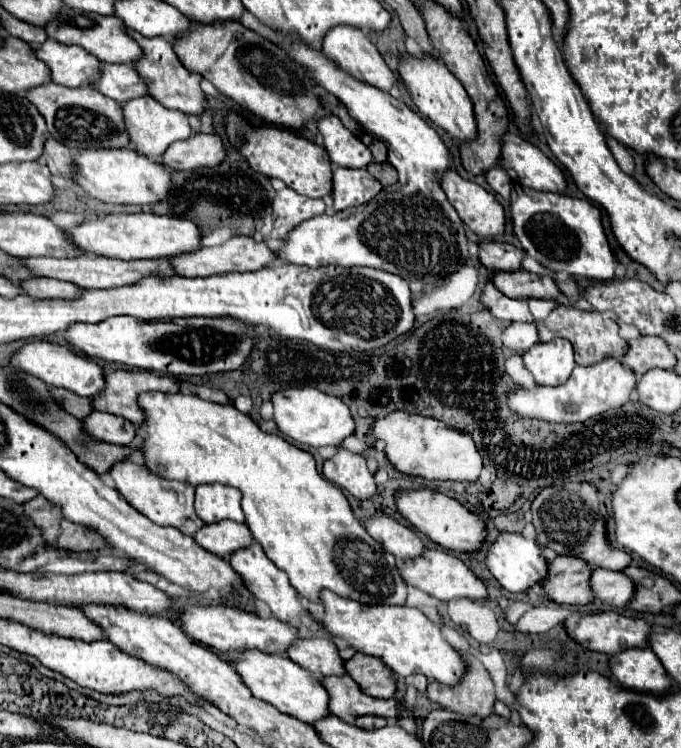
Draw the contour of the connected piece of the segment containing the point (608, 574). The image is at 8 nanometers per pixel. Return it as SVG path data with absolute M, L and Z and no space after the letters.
M596 568L590 574L590 590L596 600L620 608L626 606L626 602L630 602L634 584L622 572Z

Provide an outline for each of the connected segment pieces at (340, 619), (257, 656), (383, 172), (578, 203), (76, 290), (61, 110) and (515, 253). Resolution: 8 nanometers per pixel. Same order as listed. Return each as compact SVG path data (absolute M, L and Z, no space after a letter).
M330 590L320 592L320 606L322 616L316 620L326 630L326 634L344 640L356 652L380 656L386 666L390 666L402 678L420 672L428 680L434 678L442 684L454 686L464 674L464 660L460 654L444 640L440 628L432 624L418 608L362 604L358 600L342 598Z
M248 650L248 652L238 652L236 660L238 660L234 666L236 672L242 676L242 680L246 682L246 686L252 690L252 694L256 698L270 702L280 712L290 714L306 724L316 724L330 716L330 710L328 710L330 694L324 688L322 680L312 676L308 670L300 668L288 656L262 654L258 650Z
M370 162L368 164L368 172L378 178L378 182L382 182L382 186L388 186L388 184L394 184L396 182L396 170L390 162Z
M516 184L510 196L510 218L522 248L542 266L590 280L614 278L618 260L604 232L602 212L592 202L566 194L542 194Z
M32 278L20 284L22 290L32 298L78 298L78 294L84 292L84 288L74 286L72 282L54 280L54 278Z
M48 82L32 88L26 96L38 106L40 114L46 118L52 138L68 146L72 152L80 152L86 148L130 148L132 144L126 130L122 104L106 98L94 86L66 88L56 82Z
M482 242L480 244L480 262L488 268L488 270L504 270L504 272L516 272L522 270L522 260L526 256L526 252L522 248L516 248L512 244L506 242Z

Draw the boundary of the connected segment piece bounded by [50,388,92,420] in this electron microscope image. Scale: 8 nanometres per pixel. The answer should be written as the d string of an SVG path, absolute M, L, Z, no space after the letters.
M50 388L50 394L54 396L54 400L68 412L72 414L74 418L82 420L86 414L92 412L92 406L90 406L90 400L88 398L82 398L70 390L62 390L62 388Z

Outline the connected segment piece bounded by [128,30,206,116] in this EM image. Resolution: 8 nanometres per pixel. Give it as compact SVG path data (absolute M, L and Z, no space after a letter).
M128 30L128 34L132 34L132 38L144 50L144 58L138 60L136 70L146 78L150 86L150 96L168 108L200 116L206 110L206 94L200 88L202 76L184 68L184 64L180 62L180 58L174 52L172 40L170 38L142 38L140 34L134 34L134 30Z

